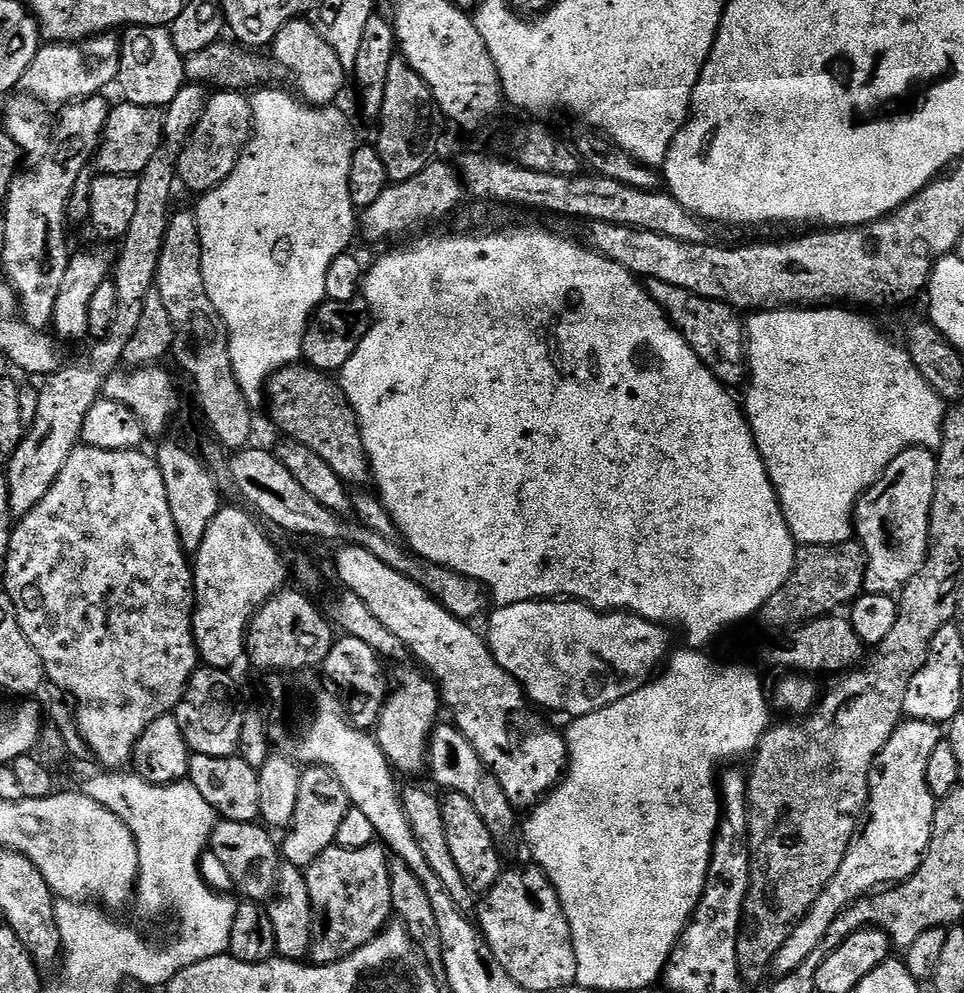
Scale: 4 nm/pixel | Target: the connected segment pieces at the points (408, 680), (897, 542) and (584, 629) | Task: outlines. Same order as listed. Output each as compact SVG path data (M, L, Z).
M408 666L397 667L400 669L396 672L396 680L394 676L394 687L384 701L374 729L376 740L389 764L400 774L420 772L423 768L425 771L429 767L428 745L432 742L432 730L441 719L440 708L442 712L440 689L431 675L425 674L419 667L404 667Z
M905 448L890 462L879 480L856 502L854 536L868 559L864 592L896 596L918 574L928 557L930 510L934 502L936 452L930 448Z
M567 598L503 605L495 610L486 631L492 656L502 670L516 679L531 703L533 700L552 712L565 712L568 718L597 712L618 702L623 696L634 694L653 679L655 668L665 663L670 652L669 629L631 612L601 612Z

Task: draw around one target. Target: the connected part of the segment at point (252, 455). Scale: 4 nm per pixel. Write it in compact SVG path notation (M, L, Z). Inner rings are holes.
M249 446L239 449L236 456L228 464L228 472L232 475L232 484L240 491L246 500L247 507L253 513L259 514L269 525L277 524L284 532L298 532L302 536L317 536L320 540L341 540L339 543L354 548L365 548L386 562L390 570L398 570L406 578L410 578L418 586L422 586L450 614L465 622L475 621L475 616L484 612L484 607L490 604L490 596L485 585L471 580L469 576L458 574L454 570L442 567L441 564L429 564L421 556L404 547L401 543L385 538L378 530L370 530L352 518L334 515L322 502L308 493L303 486L282 466L275 451Z

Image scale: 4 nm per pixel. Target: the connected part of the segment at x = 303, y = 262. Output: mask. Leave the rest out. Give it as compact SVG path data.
M256 90L251 93L252 101L252 138L244 147L244 155L238 158L238 166L217 188L203 193L194 205L198 234L202 238L202 278L206 282L206 290L210 294L210 302L214 302L214 310L224 323L228 332L228 349L230 350L230 366L234 366L234 378L238 378L238 386L242 386L244 397L253 406L263 405L266 400L265 388L268 380L280 368L287 364L297 363L304 351L304 331L308 328L313 312L326 299L326 278L331 263L339 255L347 253L352 235L358 232L358 212L352 207L350 198L350 158L358 146L358 139L352 133L352 124L339 112L336 106L313 106L301 102L291 91L268 92L272 90Z

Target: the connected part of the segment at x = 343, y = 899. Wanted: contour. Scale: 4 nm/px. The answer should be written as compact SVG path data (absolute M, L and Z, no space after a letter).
M380 842L365 848L333 846L307 868L310 902L319 919L320 916L324 919L324 940L316 938L312 942L310 960L313 965L346 959L388 927L394 916L391 873L389 853Z

